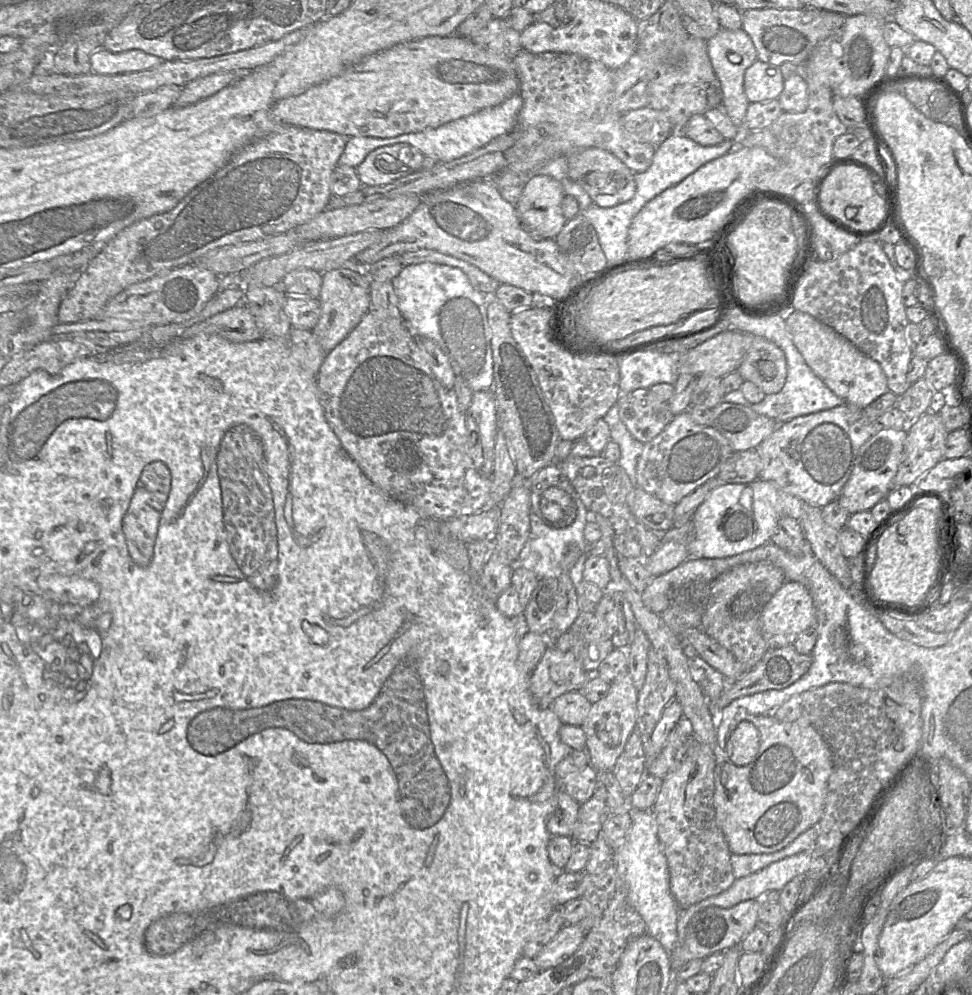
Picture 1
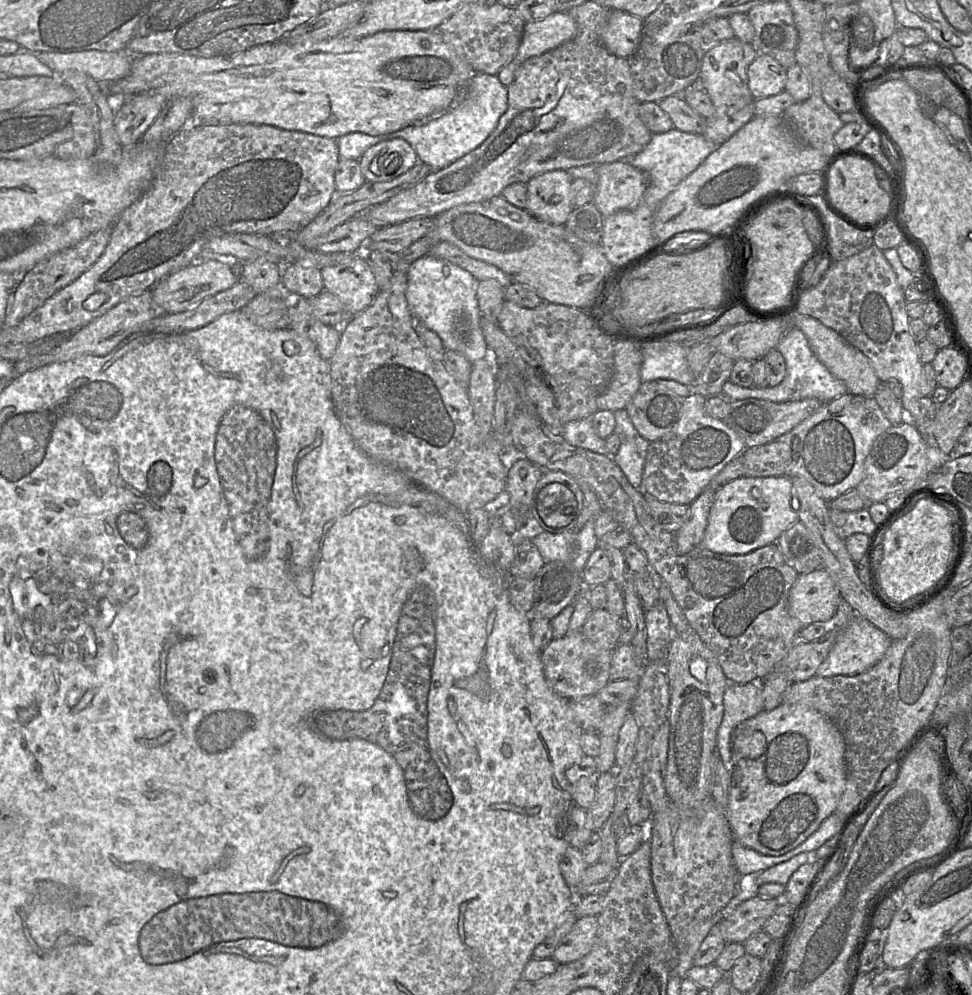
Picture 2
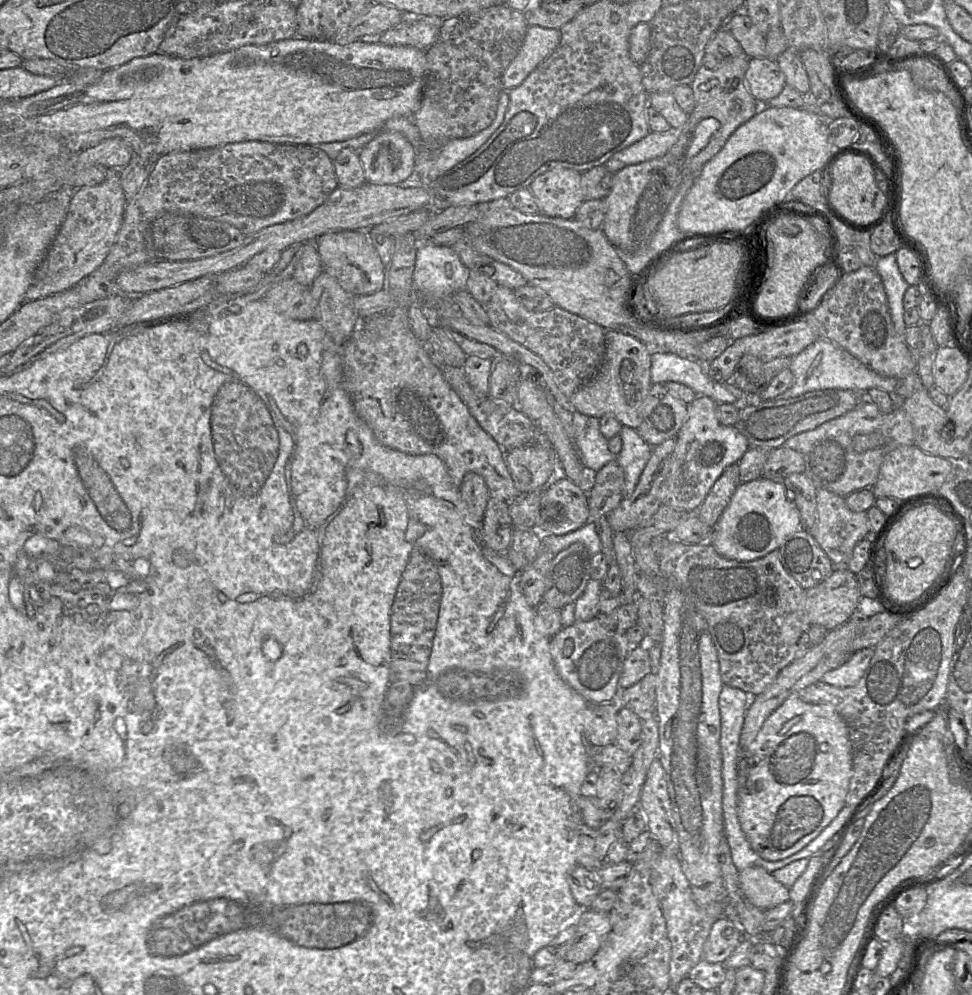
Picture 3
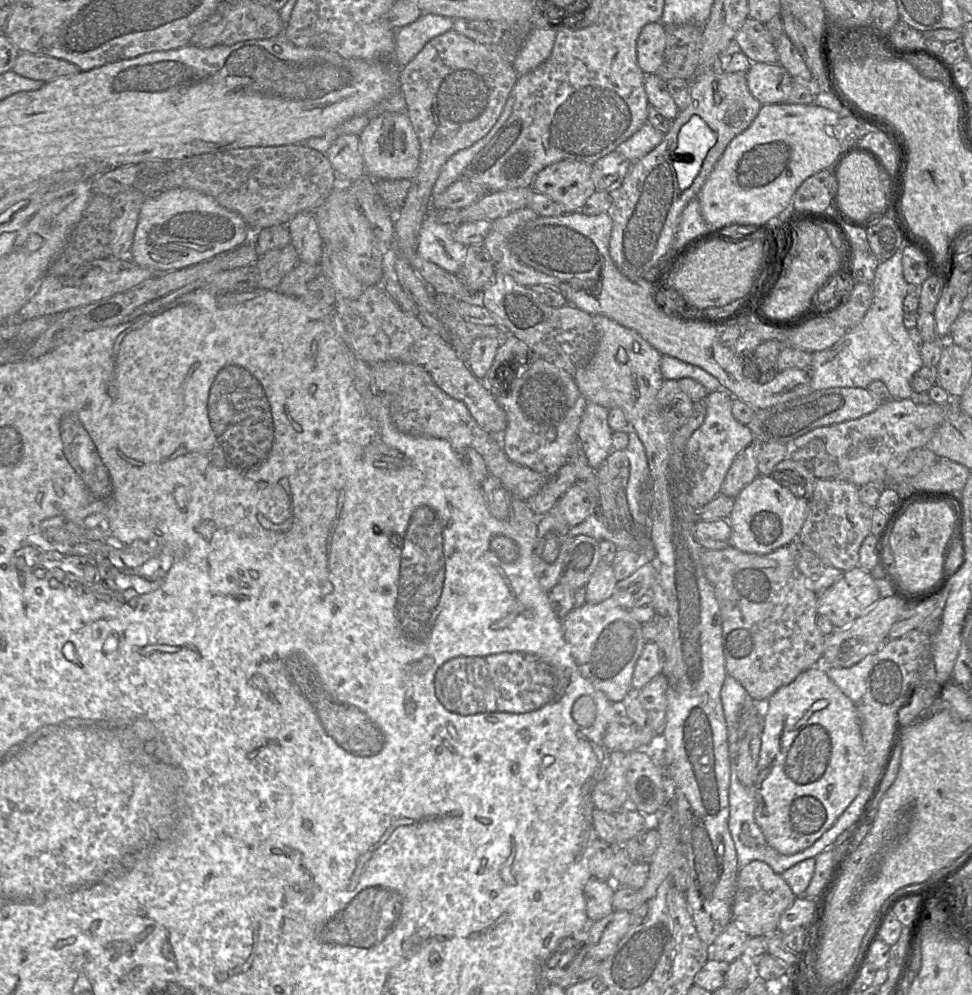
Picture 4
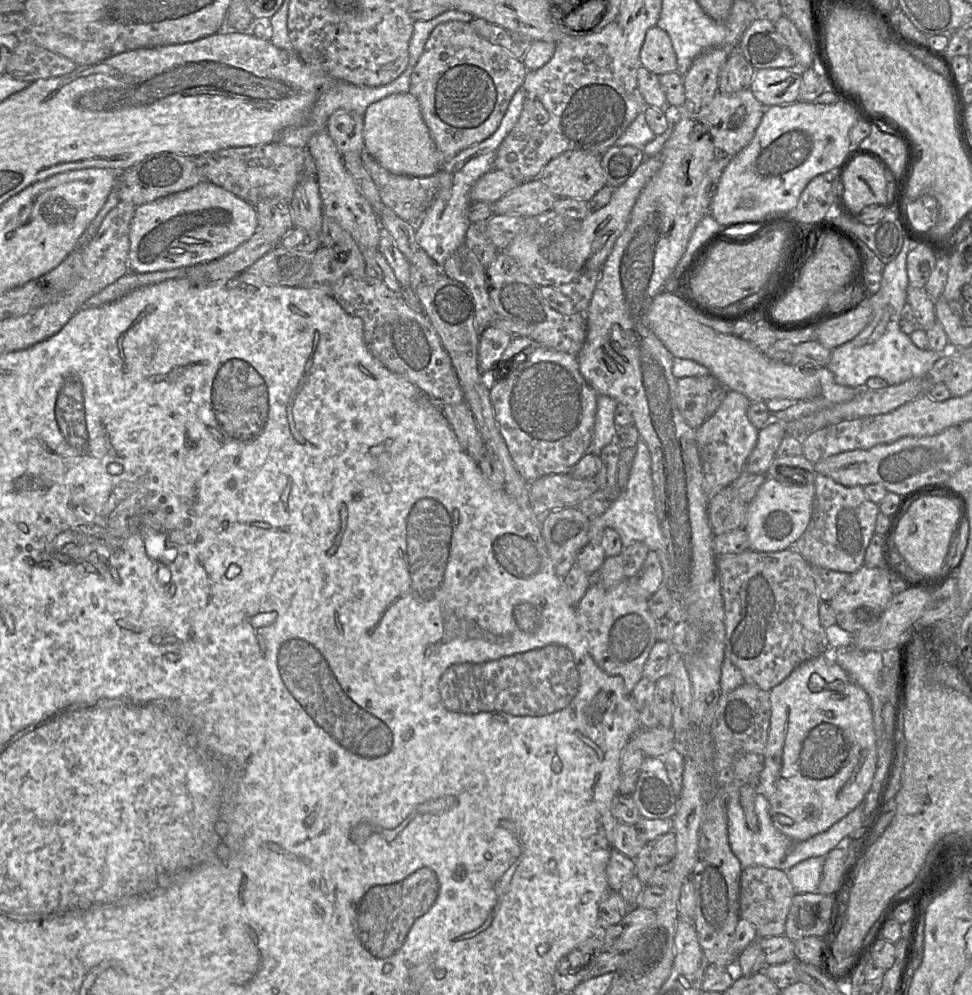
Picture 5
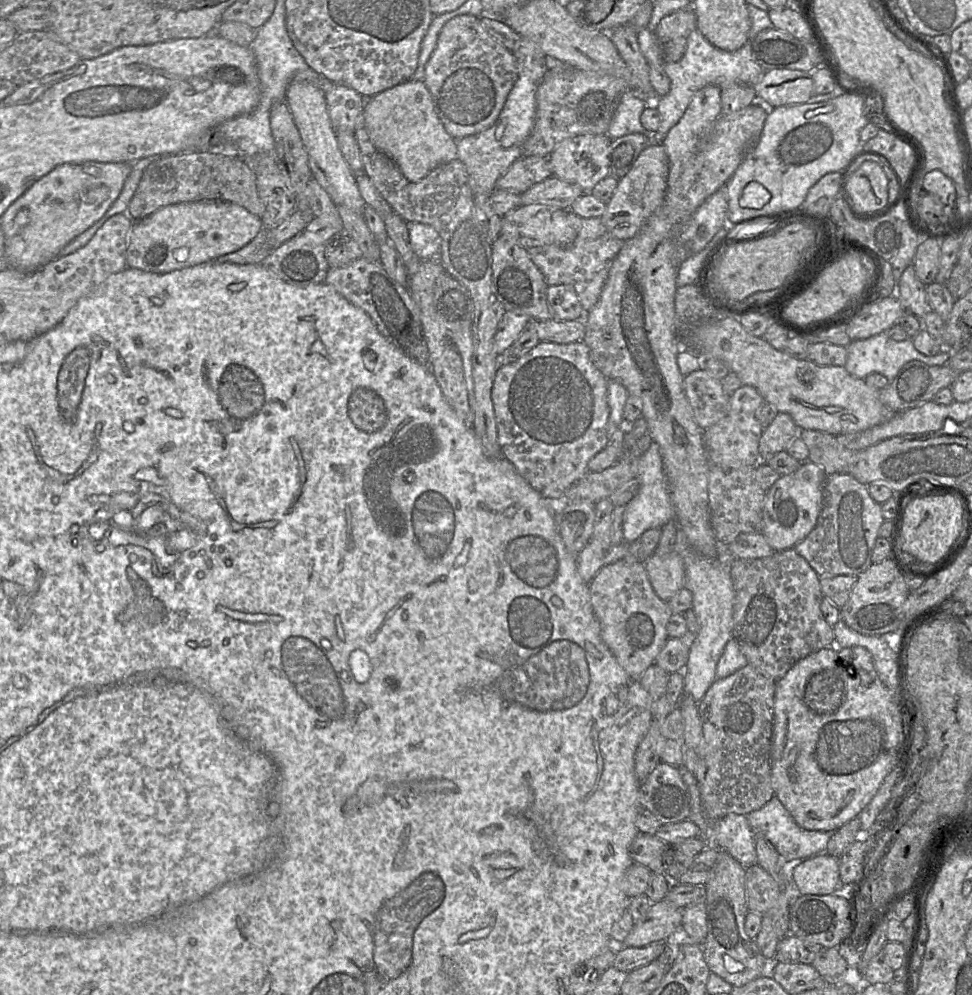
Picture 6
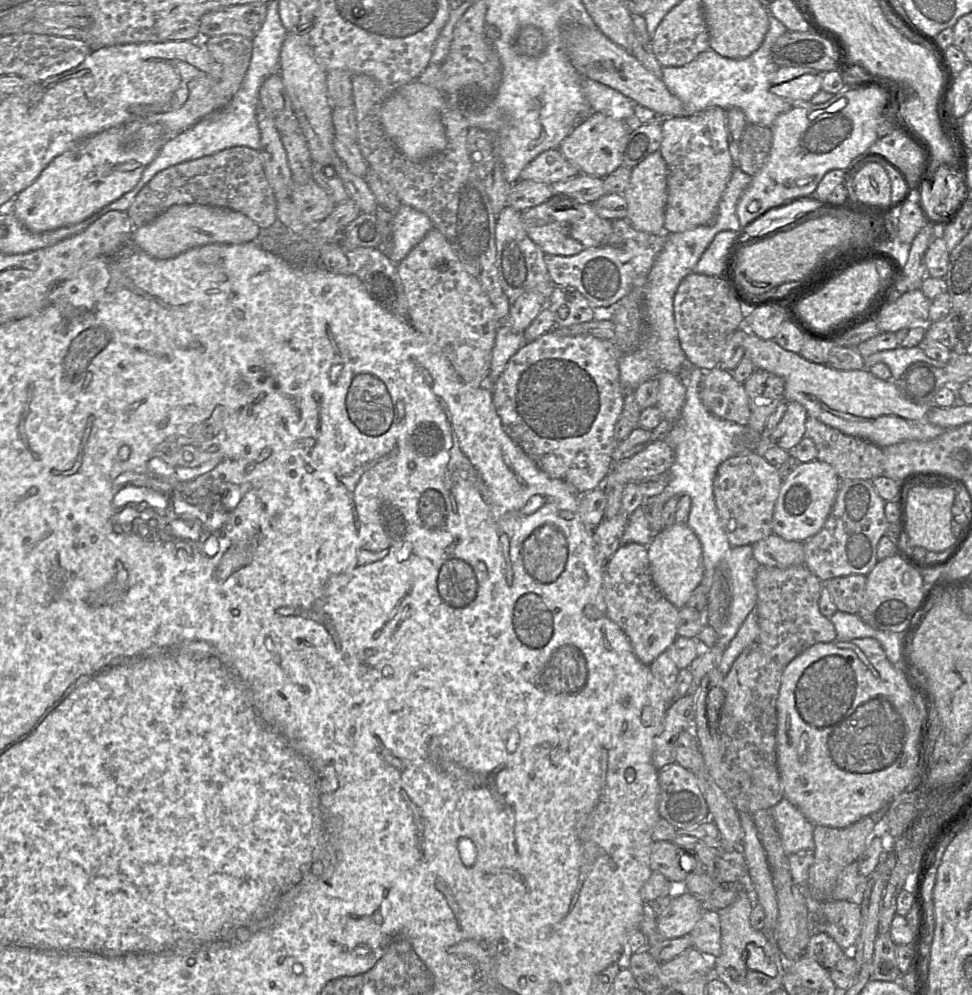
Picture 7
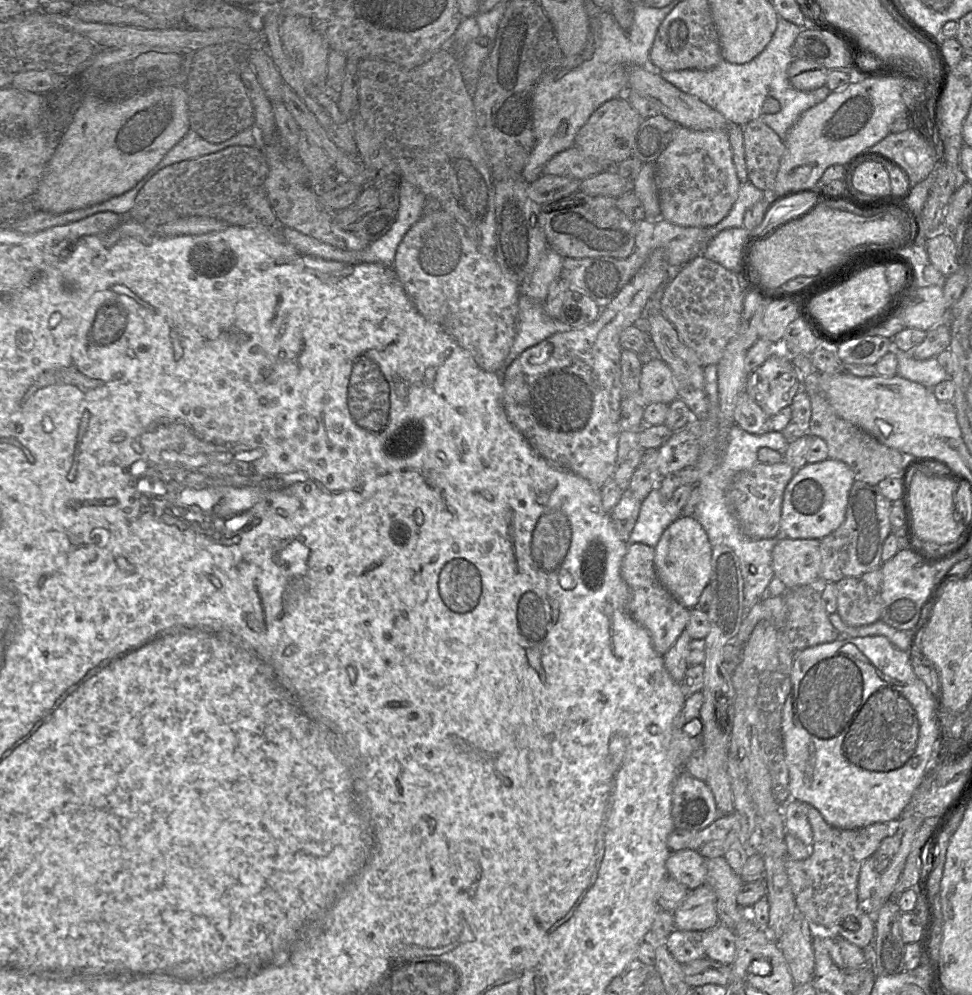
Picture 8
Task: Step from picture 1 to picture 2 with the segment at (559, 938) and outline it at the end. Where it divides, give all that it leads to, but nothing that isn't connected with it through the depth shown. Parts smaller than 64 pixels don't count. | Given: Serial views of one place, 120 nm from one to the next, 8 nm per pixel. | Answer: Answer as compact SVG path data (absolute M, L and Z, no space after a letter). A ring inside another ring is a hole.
M597 916L577 918L572 929L555 948L551 958L560 965L584 957L594 945L597 930Z

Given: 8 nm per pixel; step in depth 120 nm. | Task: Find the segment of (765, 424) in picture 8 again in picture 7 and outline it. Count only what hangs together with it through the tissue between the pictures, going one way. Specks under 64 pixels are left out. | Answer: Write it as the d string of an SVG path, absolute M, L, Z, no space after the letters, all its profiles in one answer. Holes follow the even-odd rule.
M719 367L706 371L699 396L712 415L747 426L750 408L744 384L737 382L730 371Z

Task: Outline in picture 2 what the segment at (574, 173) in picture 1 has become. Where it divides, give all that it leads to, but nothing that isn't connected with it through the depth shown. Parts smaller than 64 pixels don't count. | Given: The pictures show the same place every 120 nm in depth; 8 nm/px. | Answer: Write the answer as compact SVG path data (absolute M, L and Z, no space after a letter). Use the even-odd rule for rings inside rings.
M616 161L598 165L593 204L604 217L635 209L649 185L647 174L627 163Z

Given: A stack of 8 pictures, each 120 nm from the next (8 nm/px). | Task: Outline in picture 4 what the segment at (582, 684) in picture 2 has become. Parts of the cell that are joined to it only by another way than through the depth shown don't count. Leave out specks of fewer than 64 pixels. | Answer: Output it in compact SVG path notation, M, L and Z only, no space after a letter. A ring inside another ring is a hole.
M610 597L598 604L584 603L579 608L572 609L563 619L562 627L581 675L603 692L612 703L619 705L631 688L635 664L647 642L643 636L642 624L631 615L629 609L621 607Z

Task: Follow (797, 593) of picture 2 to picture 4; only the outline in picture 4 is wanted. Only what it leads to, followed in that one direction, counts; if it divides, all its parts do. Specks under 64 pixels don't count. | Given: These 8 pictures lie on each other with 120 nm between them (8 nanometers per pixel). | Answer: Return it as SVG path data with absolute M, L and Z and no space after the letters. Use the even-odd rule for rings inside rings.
M856 566L818 594L817 613L827 617L834 629L841 629L864 615L880 598L870 571Z

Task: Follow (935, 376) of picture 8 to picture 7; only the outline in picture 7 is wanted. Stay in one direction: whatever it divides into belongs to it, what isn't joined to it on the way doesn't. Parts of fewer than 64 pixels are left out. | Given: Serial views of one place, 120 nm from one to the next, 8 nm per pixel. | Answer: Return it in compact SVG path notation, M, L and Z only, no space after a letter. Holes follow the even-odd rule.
M902 347L895 349L883 350L864 357L865 367L869 369L876 363L886 364L892 374L892 380L898 381L905 370L915 362L926 362L935 367L944 367L946 363L930 358L919 347Z

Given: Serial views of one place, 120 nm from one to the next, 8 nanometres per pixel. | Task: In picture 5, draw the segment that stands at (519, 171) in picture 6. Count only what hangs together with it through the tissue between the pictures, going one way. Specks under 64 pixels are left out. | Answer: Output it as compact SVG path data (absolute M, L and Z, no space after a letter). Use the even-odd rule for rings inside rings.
M491 170L481 176L470 191L472 203L493 203L516 188L519 183L514 177L502 170Z

